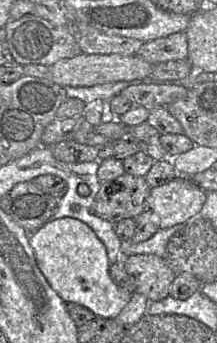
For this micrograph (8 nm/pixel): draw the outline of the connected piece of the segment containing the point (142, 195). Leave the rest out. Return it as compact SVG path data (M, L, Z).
M124 173L101 184L93 202L93 213L112 224L136 218L147 209L150 191L145 177Z

